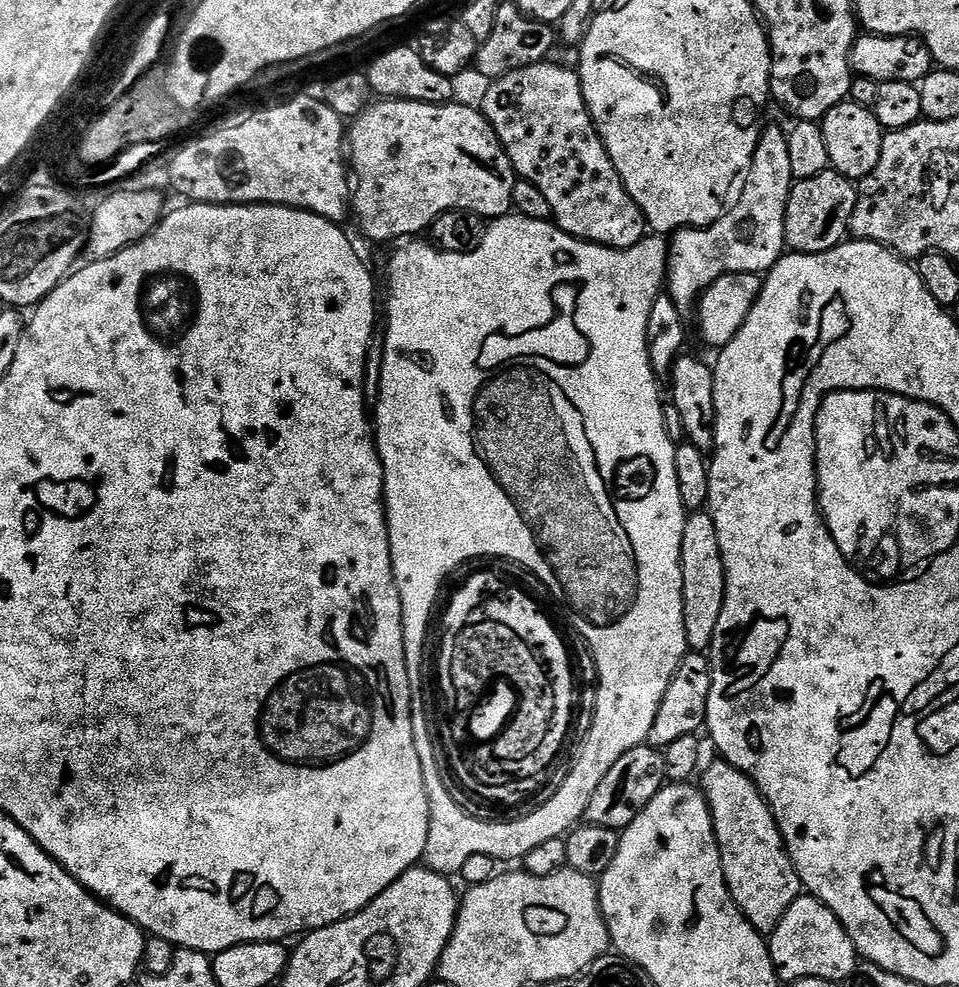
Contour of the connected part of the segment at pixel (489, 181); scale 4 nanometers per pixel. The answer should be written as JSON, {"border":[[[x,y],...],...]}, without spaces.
{"border":[[[381,99],[369,103],[351,121],[346,132],[346,152],[354,173],[350,208],[354,220],[356,216],[361,230],[370,239],[403,241],[419,237],[416,236],[419,232],[427,233],[432,223],[447,212],[472,212],[476,216],[499,218],[513,211],[512,195],[518,177],[504,143],[496,137],[496,131],[479,107],[467,108],[460,103],[423,104]]]}

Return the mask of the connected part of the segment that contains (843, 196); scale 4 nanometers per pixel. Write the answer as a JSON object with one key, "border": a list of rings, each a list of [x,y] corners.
{"border":[[[829,170],[814,178],[795,181],[786,202],[784,243],[792,252],[818,254],[845,243],[848,223],[854,214],[857,185],[841,172]]]}

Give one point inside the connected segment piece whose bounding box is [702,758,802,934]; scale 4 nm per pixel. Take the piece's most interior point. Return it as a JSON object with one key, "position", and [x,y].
{"position":[759,873]}

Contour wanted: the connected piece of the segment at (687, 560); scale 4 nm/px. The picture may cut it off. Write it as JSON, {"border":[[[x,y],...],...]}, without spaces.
{"border":[[[707,511],[691,513],[685,519],[682,530],[682,606],[686,642],[694,652],[707,653],[714,642],[714,630],[718,630],[718,617],[722,614],[722,602],[726,602],[726,570],[722,562],[722,546],[718,546],[718,530],[714,518]]]}

